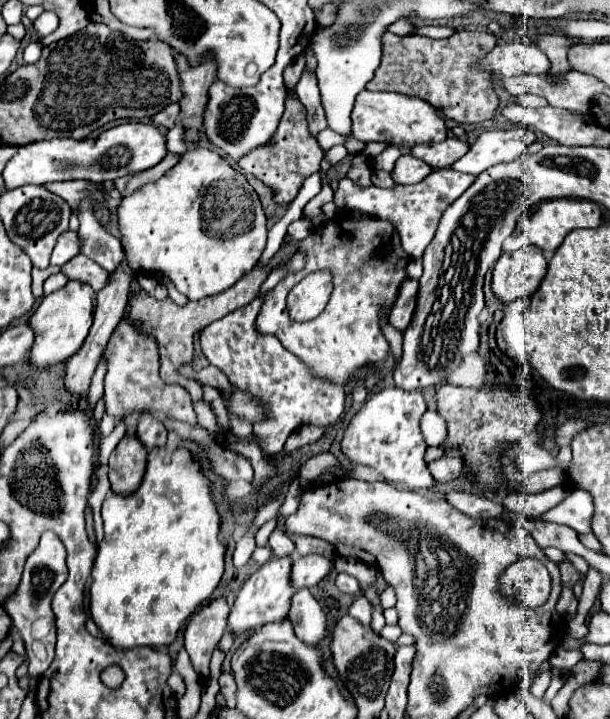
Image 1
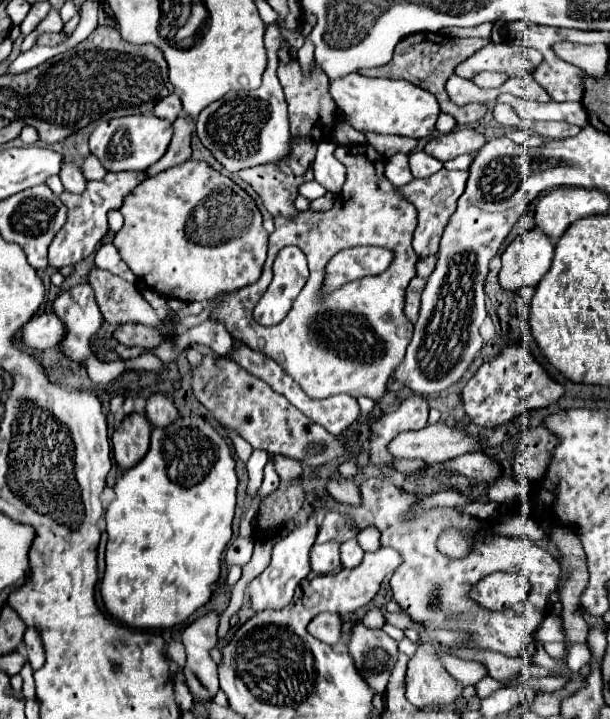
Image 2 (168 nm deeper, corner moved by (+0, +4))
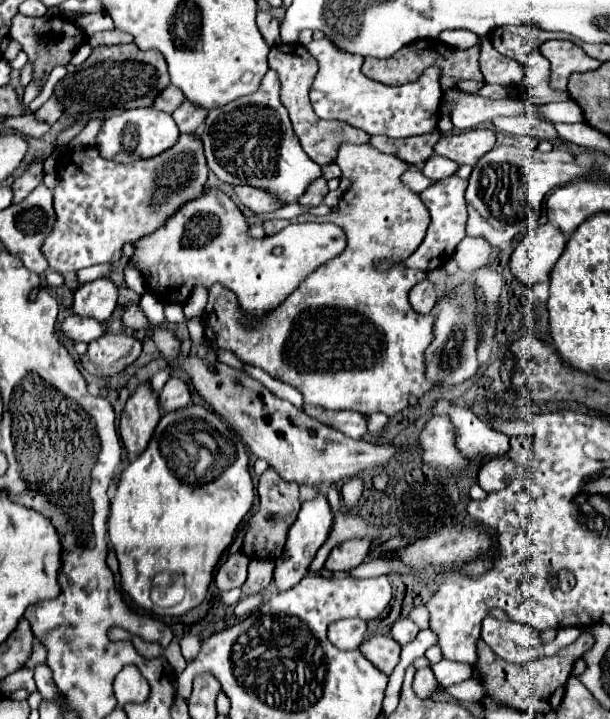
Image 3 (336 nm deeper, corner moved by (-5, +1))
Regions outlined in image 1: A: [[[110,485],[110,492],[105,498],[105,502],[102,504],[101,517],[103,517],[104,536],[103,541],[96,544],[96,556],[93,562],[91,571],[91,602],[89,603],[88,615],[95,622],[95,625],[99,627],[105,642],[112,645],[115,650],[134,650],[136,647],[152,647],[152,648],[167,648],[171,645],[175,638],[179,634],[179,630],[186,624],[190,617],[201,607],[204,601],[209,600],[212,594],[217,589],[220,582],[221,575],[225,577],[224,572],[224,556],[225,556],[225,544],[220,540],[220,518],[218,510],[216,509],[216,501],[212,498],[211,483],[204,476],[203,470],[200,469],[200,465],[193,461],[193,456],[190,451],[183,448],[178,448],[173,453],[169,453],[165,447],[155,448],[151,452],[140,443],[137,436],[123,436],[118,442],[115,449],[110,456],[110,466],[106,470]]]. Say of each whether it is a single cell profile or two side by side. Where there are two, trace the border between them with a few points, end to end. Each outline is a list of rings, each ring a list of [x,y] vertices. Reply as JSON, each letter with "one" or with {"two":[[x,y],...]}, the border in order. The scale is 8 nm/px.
{"A":{"two":[[148,452],[146,468],[138,487],[127,496],[111,493]]}}

